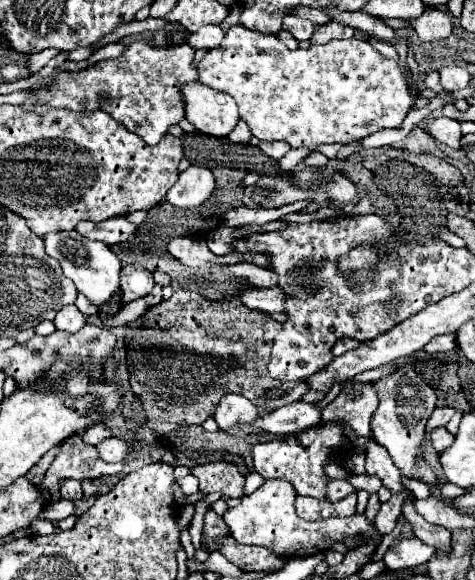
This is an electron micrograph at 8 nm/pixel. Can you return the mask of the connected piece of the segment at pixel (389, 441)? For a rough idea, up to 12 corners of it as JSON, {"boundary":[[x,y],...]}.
{"boundary":[[401,368],[373,386],[371,426],[403,476],[433,490],[421,448],[435,390]]}

